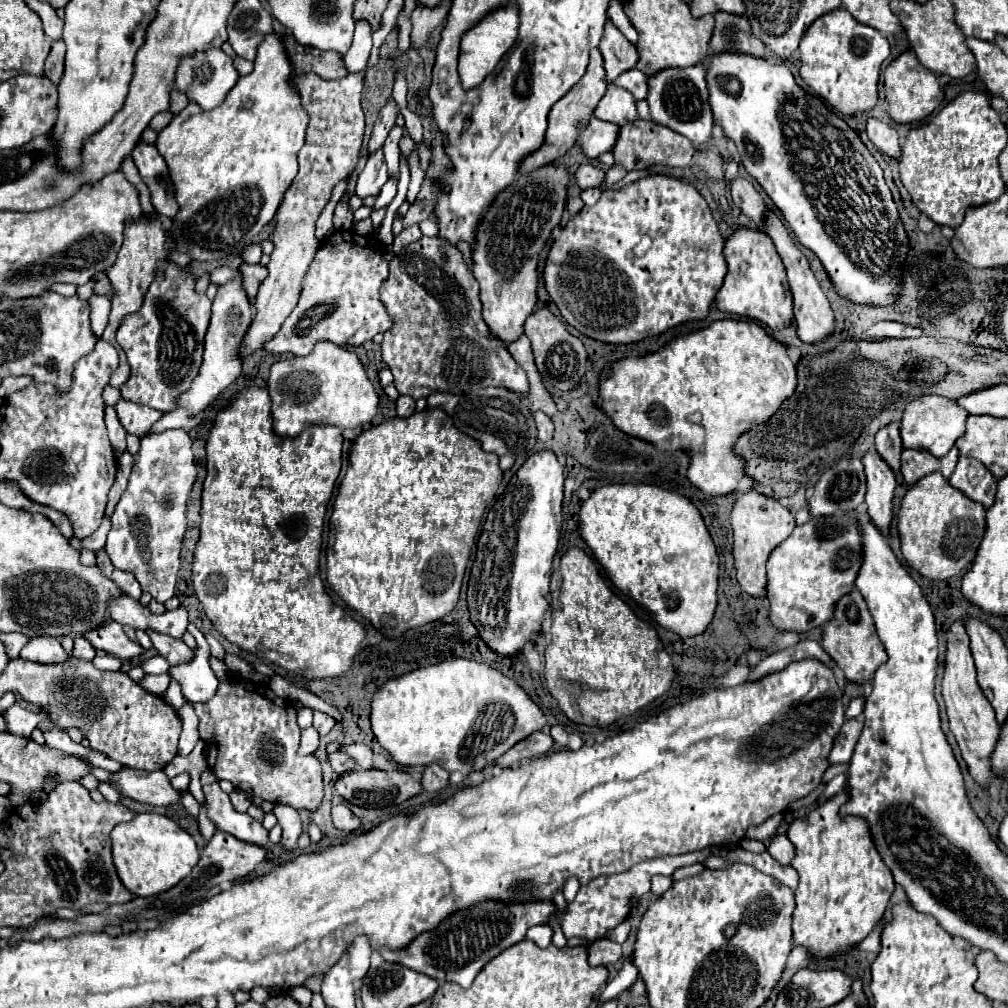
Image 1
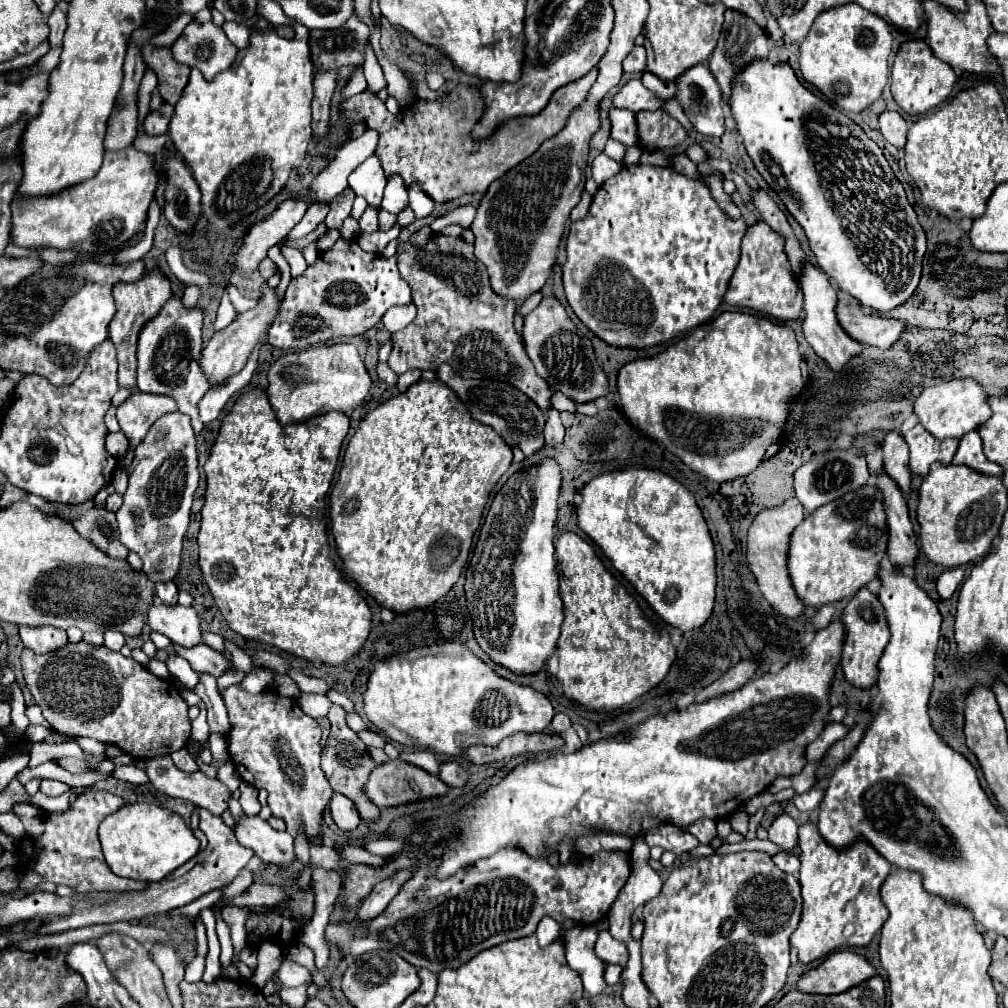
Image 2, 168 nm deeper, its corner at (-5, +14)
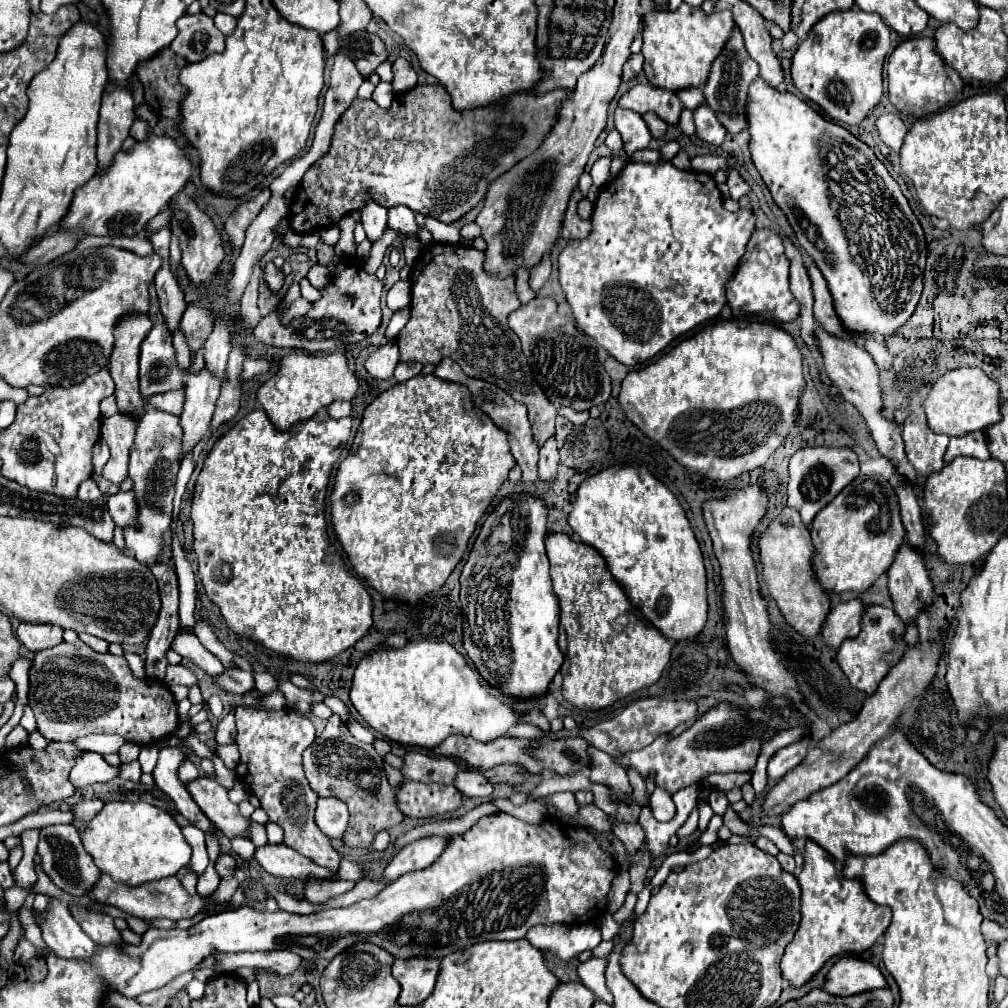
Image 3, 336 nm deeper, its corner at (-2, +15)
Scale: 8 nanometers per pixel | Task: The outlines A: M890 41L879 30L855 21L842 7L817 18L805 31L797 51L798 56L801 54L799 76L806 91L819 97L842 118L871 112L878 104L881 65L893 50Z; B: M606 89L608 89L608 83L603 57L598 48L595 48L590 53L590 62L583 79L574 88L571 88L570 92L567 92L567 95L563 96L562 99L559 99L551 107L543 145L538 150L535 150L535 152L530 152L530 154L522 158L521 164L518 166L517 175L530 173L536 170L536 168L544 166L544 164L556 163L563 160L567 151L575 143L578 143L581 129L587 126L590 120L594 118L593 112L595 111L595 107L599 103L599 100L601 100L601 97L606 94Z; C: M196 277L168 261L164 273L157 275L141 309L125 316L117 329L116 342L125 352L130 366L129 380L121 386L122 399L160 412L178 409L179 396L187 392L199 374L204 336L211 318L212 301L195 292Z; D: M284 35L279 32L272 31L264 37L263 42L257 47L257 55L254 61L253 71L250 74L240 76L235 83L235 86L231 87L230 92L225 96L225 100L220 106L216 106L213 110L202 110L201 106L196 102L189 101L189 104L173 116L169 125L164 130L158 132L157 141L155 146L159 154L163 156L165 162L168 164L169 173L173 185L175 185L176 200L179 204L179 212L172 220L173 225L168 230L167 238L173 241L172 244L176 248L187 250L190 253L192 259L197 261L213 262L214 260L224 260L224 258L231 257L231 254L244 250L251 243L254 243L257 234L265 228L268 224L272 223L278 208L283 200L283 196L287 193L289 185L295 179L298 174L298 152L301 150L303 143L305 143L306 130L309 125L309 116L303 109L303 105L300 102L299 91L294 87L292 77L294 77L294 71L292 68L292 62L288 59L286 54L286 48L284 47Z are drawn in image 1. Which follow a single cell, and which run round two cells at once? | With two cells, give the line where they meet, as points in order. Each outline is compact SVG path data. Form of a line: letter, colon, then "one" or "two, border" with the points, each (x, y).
A: one
B: one
C: one
D: one

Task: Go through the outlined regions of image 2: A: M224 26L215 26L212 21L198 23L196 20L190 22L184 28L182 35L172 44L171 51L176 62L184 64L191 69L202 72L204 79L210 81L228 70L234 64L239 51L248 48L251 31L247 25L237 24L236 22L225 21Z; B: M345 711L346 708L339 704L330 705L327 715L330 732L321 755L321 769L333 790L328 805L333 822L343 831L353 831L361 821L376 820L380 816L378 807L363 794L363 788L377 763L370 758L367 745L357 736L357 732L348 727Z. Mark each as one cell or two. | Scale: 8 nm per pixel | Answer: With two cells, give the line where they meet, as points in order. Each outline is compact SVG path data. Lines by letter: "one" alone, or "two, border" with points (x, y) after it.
A: two, border (222, 27), (225, 36), (238, 51)
B: two, border (333, 793), (342, 793), (348, 797), (354, 803), (361, 820)

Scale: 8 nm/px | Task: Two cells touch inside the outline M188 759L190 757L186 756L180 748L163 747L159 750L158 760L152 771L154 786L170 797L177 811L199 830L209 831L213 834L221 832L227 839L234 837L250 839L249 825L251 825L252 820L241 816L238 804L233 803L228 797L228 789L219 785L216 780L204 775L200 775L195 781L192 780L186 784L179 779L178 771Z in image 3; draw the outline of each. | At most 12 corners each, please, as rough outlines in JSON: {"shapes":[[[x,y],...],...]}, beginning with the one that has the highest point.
{"shapes":[[[163,747],[153,768],[154,786],[201,831],[216,834],[179,779],[190,759],[180,748]],[[204,775],[186,783],[201,812],[227,839],[250,839],[228,789]]]}

